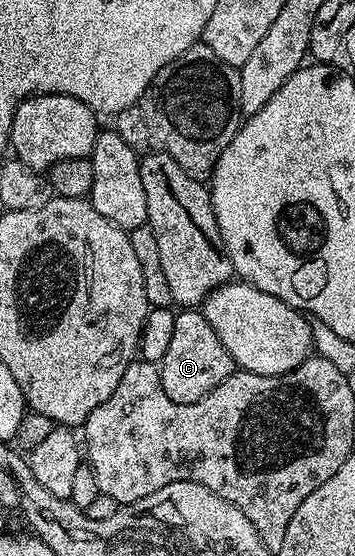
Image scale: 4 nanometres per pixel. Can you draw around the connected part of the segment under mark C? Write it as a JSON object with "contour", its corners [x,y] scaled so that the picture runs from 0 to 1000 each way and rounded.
{"contour":[[[513,554],[493,563],[485,613],[473,619],[473,633],[451,647],[451,671],[462,705],[487,723],[527,730],[561,723],[597,698],[608,698],[665,660],[642,626],[620,619],[620,604],[586,583],[586,576],[558,554]]]}

